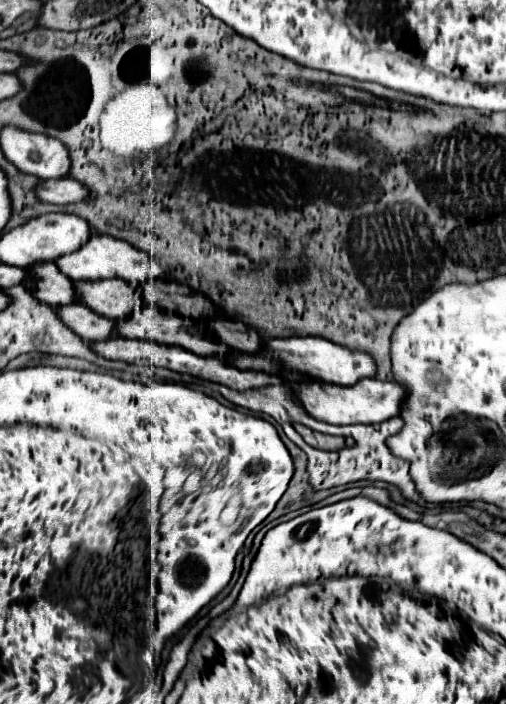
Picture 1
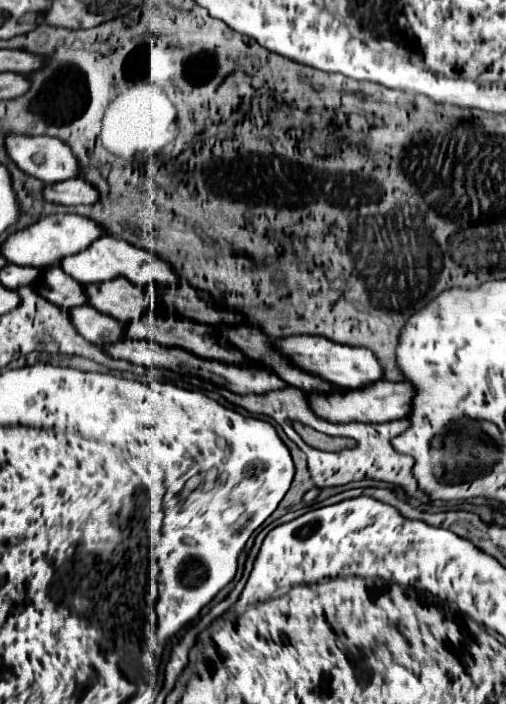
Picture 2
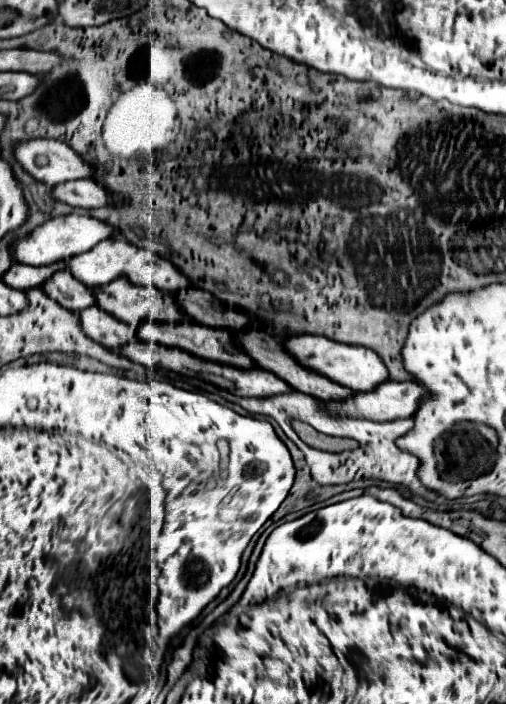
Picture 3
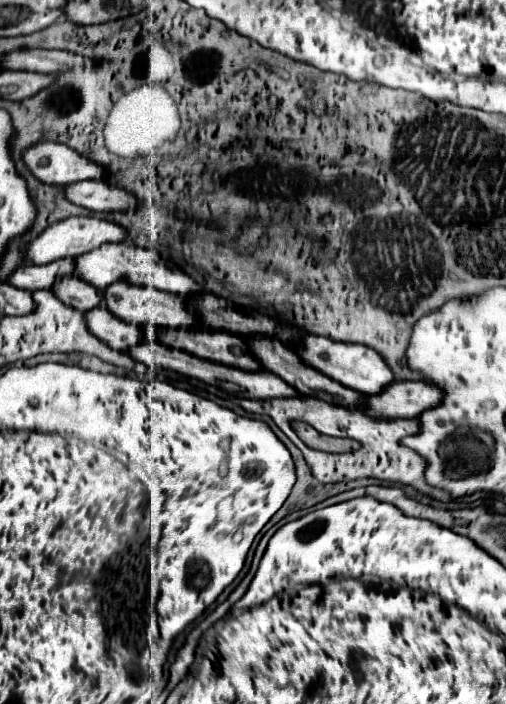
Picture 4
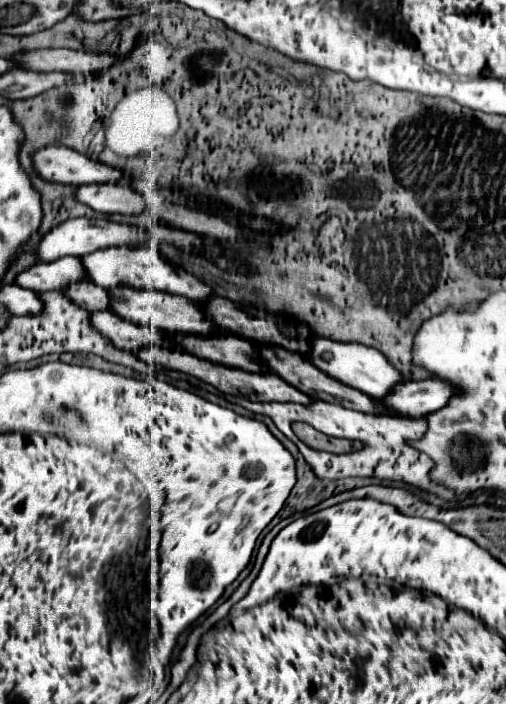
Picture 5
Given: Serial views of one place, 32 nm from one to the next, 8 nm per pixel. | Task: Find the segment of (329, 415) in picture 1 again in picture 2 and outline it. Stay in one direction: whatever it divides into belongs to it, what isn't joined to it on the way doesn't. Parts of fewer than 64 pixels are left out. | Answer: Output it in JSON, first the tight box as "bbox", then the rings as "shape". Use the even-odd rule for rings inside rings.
{"bbox":[310,380,416,422],"shape":[[[380,380],[380,384],[372,384],[368,392],[348,390],[348,396],[332,396],[332,400],[324,400],[322,396],[310,396],[312,410],[318,416],[324,416],[332,422],[390,422],[400,420],[412,412],[412,402],[416,396],[416,388],[410,382],[388,382]]]}

